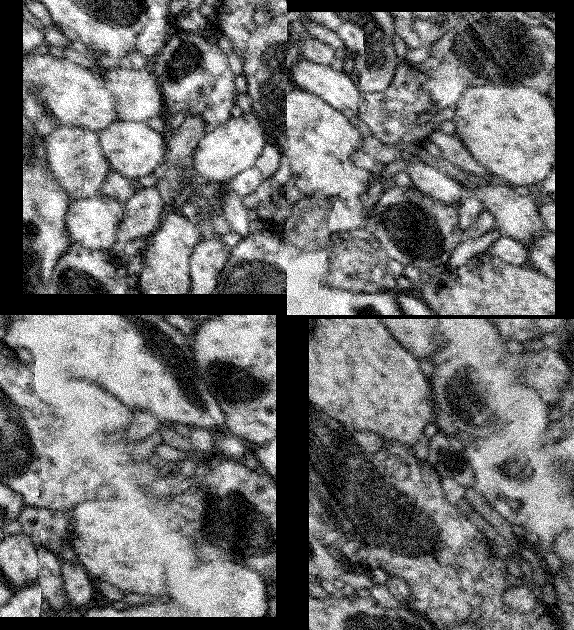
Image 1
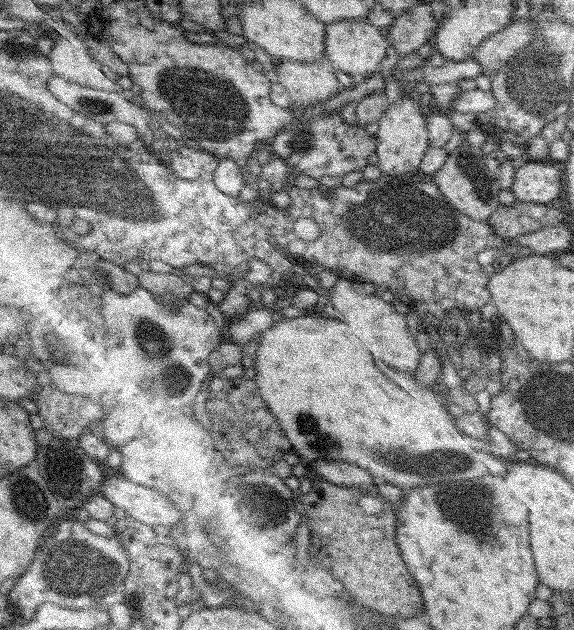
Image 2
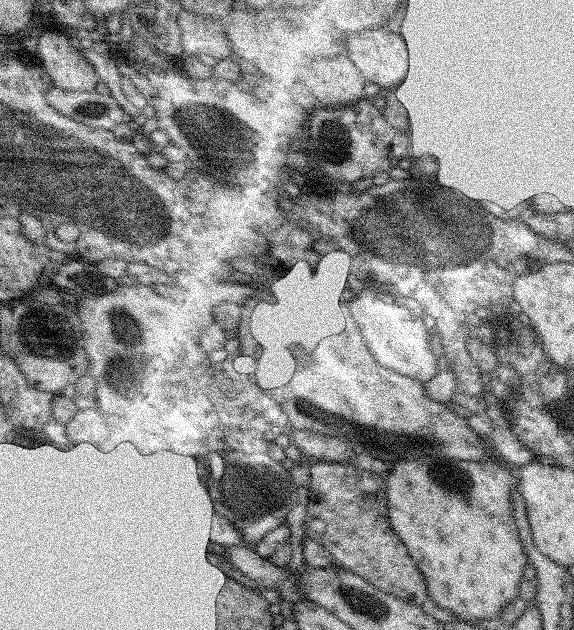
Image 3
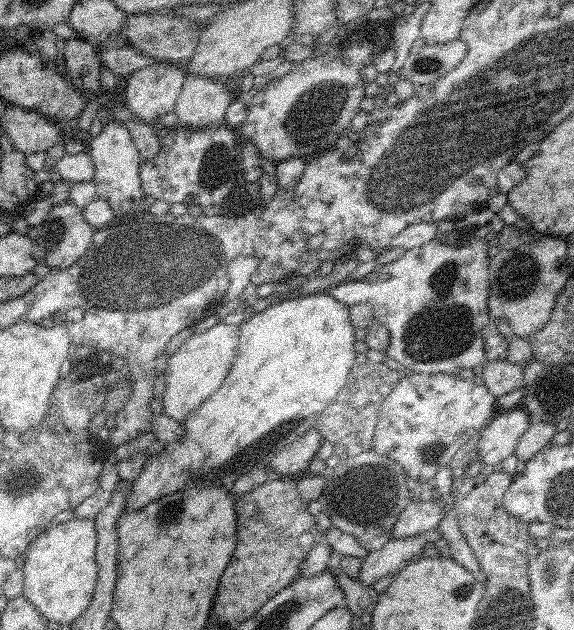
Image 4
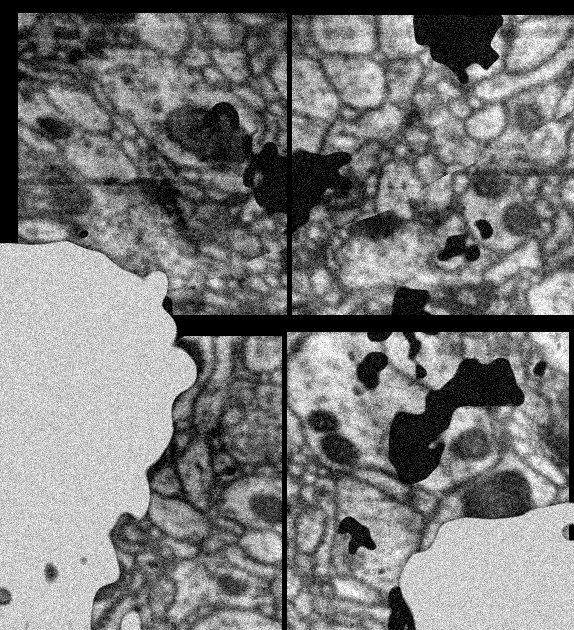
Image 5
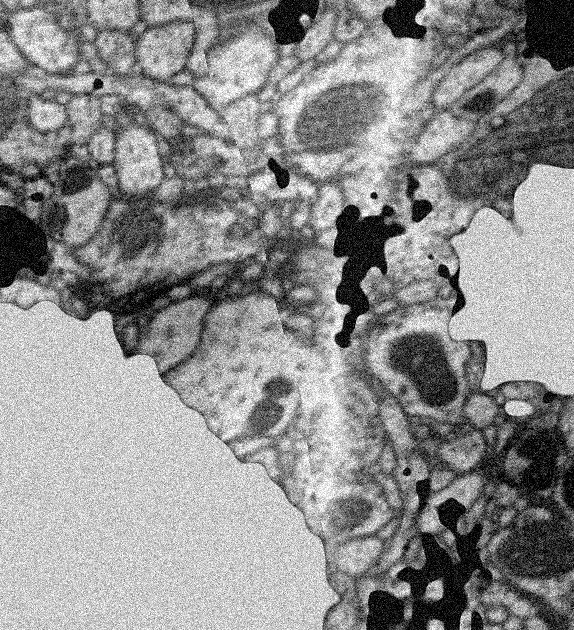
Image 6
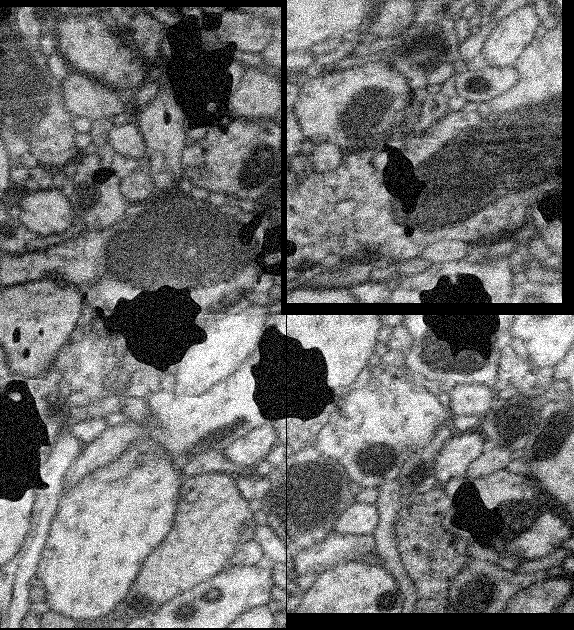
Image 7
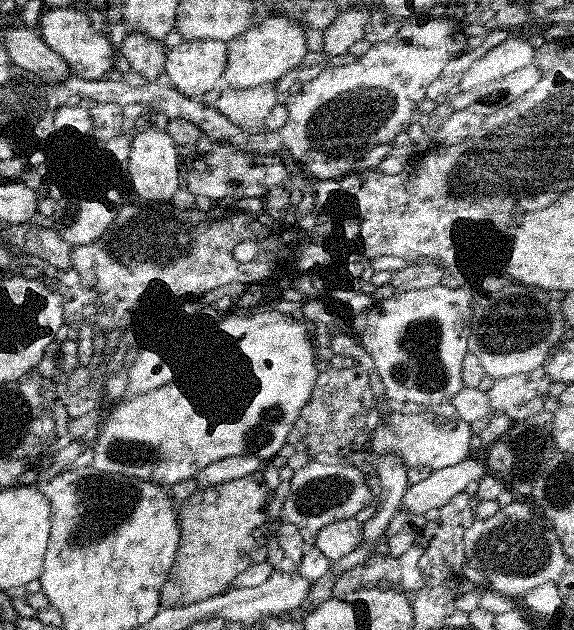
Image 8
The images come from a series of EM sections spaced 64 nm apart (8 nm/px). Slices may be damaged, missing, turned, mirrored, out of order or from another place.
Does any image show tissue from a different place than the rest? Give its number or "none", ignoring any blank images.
none

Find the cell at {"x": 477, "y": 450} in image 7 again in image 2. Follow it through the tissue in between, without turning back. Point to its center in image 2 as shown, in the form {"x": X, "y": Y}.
{"x": 152, "y": 508}

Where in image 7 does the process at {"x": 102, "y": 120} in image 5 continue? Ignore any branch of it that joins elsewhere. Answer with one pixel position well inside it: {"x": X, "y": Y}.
{"x": 510, "y": 34}

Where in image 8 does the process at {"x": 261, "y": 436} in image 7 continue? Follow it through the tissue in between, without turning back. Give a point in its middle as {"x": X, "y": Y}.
{"x": 234, "y": 468}

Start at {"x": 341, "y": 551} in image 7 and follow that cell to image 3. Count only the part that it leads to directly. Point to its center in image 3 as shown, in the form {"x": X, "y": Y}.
{"x": 244, "y": 560}

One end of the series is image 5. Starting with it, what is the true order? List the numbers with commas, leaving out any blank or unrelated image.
5, 6, 8, 2, 1, 3, 4, 7

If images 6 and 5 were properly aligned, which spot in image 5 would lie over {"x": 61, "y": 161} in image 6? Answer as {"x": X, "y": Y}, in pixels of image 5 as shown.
{"x": 505, "y": 161}

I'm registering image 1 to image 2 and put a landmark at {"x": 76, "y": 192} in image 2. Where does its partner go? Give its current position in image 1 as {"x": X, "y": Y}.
{"x": 364, "y": 479}

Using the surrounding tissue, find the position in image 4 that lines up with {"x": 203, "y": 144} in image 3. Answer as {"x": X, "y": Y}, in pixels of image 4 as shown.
{"x": 328, "y": 121}

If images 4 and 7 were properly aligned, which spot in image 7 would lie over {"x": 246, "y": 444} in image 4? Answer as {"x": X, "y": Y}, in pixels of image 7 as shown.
{"x": 199, "y": 430}

